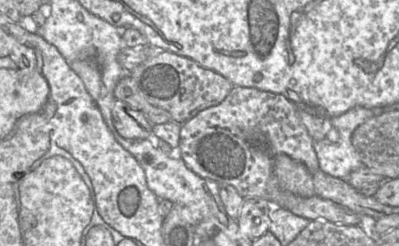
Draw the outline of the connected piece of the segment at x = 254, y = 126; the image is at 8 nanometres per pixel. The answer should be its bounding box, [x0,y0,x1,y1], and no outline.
[179,86,361,225]

